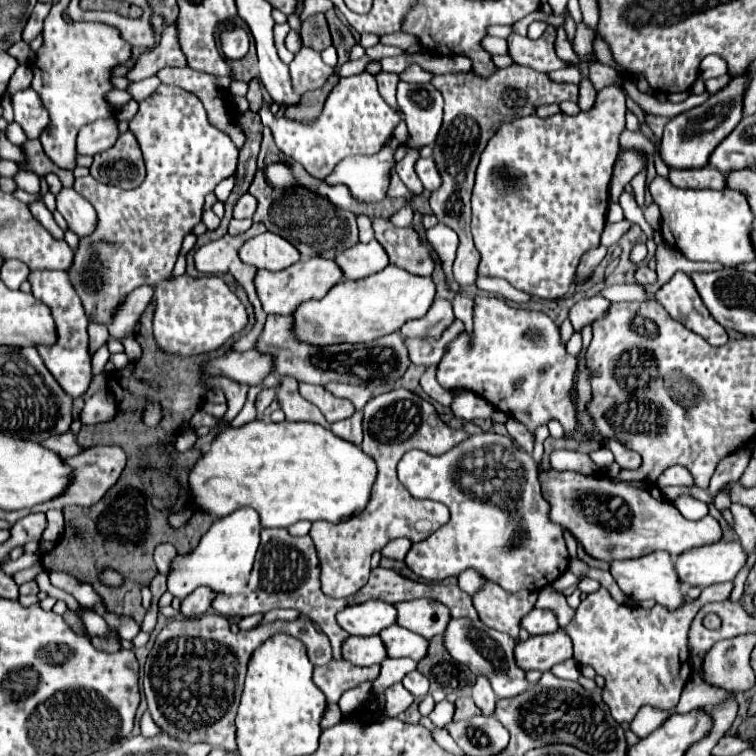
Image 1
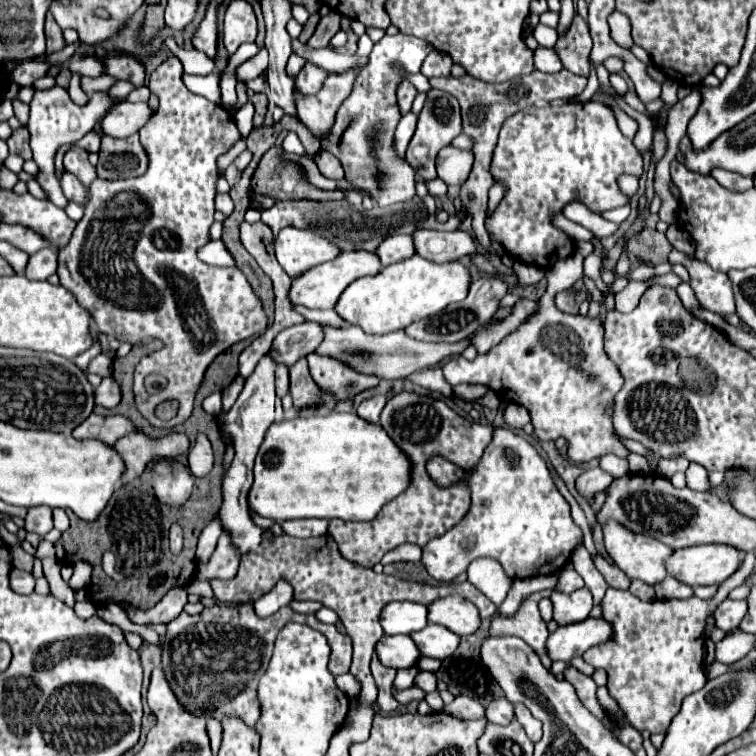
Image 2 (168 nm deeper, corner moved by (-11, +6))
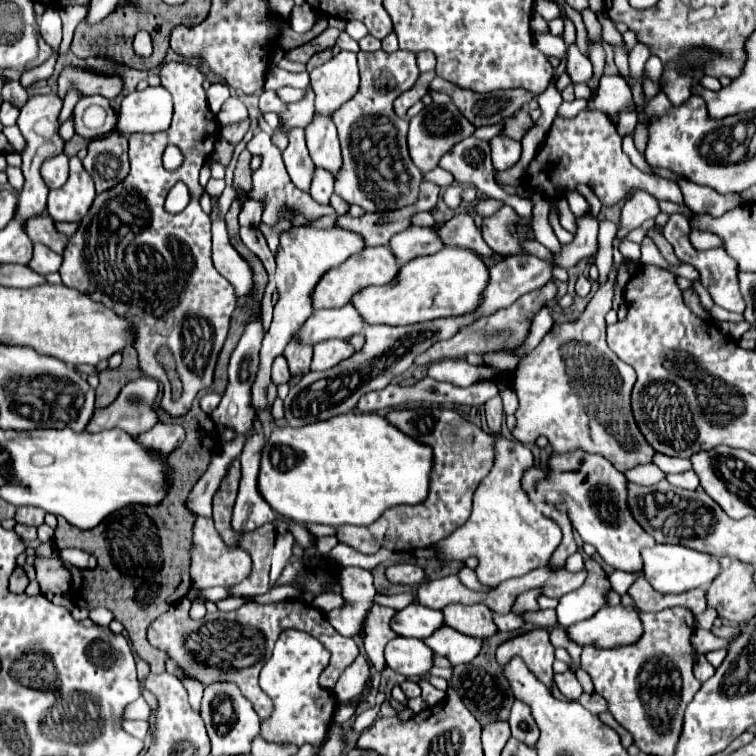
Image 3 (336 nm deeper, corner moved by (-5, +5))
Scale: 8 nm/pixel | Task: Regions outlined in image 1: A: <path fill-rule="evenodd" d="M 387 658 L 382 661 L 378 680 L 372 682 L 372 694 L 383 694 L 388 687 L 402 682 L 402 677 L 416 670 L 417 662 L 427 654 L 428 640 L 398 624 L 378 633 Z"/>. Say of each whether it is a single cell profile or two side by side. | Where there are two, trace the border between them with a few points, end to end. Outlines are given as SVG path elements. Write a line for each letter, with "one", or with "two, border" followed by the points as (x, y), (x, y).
A: two, border (387, 658), (408, 657), (416, 662)

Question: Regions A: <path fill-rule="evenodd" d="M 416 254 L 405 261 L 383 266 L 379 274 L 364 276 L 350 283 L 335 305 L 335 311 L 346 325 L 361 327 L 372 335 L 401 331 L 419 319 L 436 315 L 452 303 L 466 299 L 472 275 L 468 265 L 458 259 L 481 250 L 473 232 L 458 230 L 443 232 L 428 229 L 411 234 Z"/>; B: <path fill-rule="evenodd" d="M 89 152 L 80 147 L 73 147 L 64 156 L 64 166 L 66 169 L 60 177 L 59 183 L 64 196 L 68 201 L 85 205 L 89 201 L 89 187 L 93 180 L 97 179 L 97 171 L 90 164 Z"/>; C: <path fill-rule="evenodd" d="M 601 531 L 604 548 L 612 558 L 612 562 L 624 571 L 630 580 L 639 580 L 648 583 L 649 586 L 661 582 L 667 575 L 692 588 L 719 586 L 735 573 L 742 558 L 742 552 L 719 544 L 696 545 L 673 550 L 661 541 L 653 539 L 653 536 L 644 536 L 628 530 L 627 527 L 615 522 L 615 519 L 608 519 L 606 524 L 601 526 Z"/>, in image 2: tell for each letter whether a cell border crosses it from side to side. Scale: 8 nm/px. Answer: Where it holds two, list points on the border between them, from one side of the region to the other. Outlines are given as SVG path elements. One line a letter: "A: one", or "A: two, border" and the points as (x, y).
A: two, border (416, 254), (421, 254), (433, 262), (457, 260)
B: two, border (66, 170), (71, 172), (88, 188)
C: two, border (673, 550), (664, 562), (667, 574)

